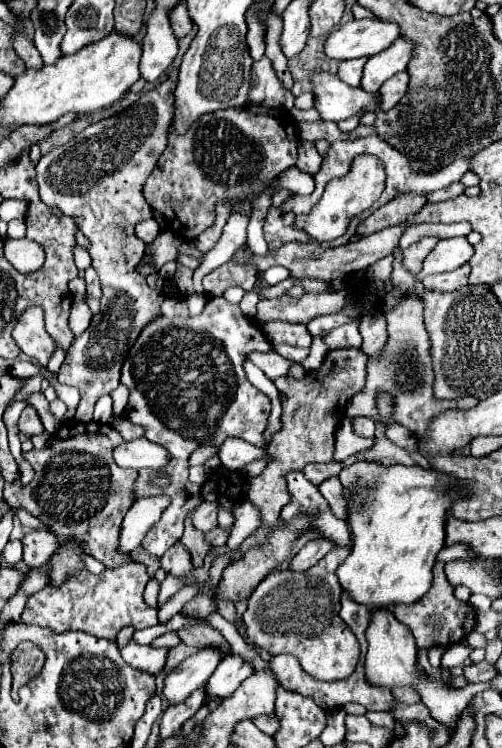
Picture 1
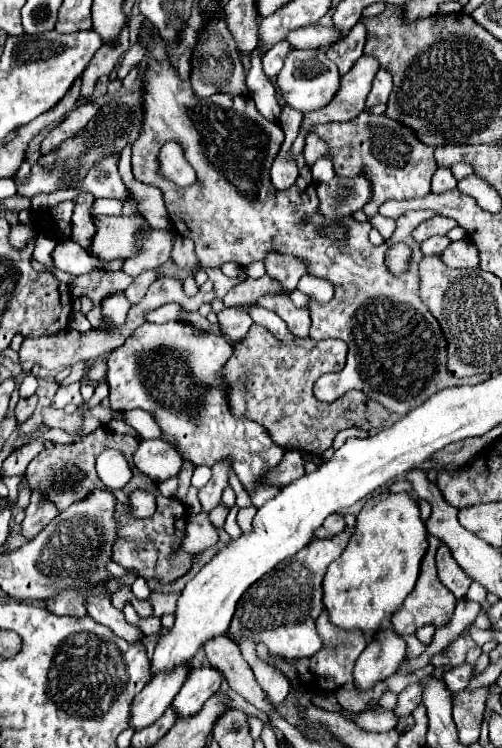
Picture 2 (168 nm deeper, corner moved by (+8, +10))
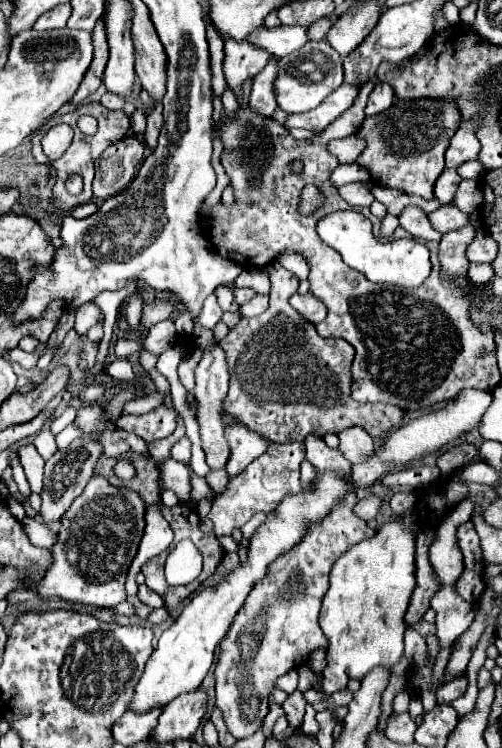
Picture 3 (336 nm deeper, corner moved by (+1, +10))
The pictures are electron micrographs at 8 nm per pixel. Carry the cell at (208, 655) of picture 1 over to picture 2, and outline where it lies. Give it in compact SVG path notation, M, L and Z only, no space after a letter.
M180 668L180 672L166 672L164 676L150 680L132 702L128 726L138 732L158 720L170 706L172 696L176 696L176 692L180 690L180 684L184 684L188 672L190 668Z

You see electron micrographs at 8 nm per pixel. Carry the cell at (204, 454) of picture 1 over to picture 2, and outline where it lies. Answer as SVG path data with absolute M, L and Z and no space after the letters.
M142 440L134 454L134 464L154 482L164 482L178 476L182 458L164 440Z

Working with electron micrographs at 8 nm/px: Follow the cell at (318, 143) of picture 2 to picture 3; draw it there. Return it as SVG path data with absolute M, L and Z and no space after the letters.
M347 136L347 138L339 138L339 140L333 140L329 144L329 152L339 160L339 164L349 164L349 162L355 162L357 156L363 152L365 148L365 142L357 136Z

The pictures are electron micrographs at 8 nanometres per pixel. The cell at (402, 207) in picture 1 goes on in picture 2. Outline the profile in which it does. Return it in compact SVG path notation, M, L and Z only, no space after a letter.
M362 112L358 114L354 120L348 122L336 122L336 124L322 124L320 128L312 128L312 134L318 134L320 138L328 140L328 146L332 148L332 162L334 162L334 170L340 176L358 176L362 174L364 178L370 180L372 184L372 198L370 202L364 206L366 216L372 216L378 212L378 206L386 200L406 200L406 198L422 198L426 194L430 194L430 182L432 182L432 174L436 172L436 162L432 158L434 148L426 146L418 140L416 132L412 132L412 128L400 124L398 120L392 120L384 114L376 116L370 112Z

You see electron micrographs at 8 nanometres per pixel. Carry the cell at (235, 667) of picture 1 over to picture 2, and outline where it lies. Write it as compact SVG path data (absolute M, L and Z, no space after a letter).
M210 666L196 668L188 674L186 682L182 684L180 692L172 700L172 708L176 712L176 718L190 718L200 712L204 702L216 694L220 688L220 672Z

